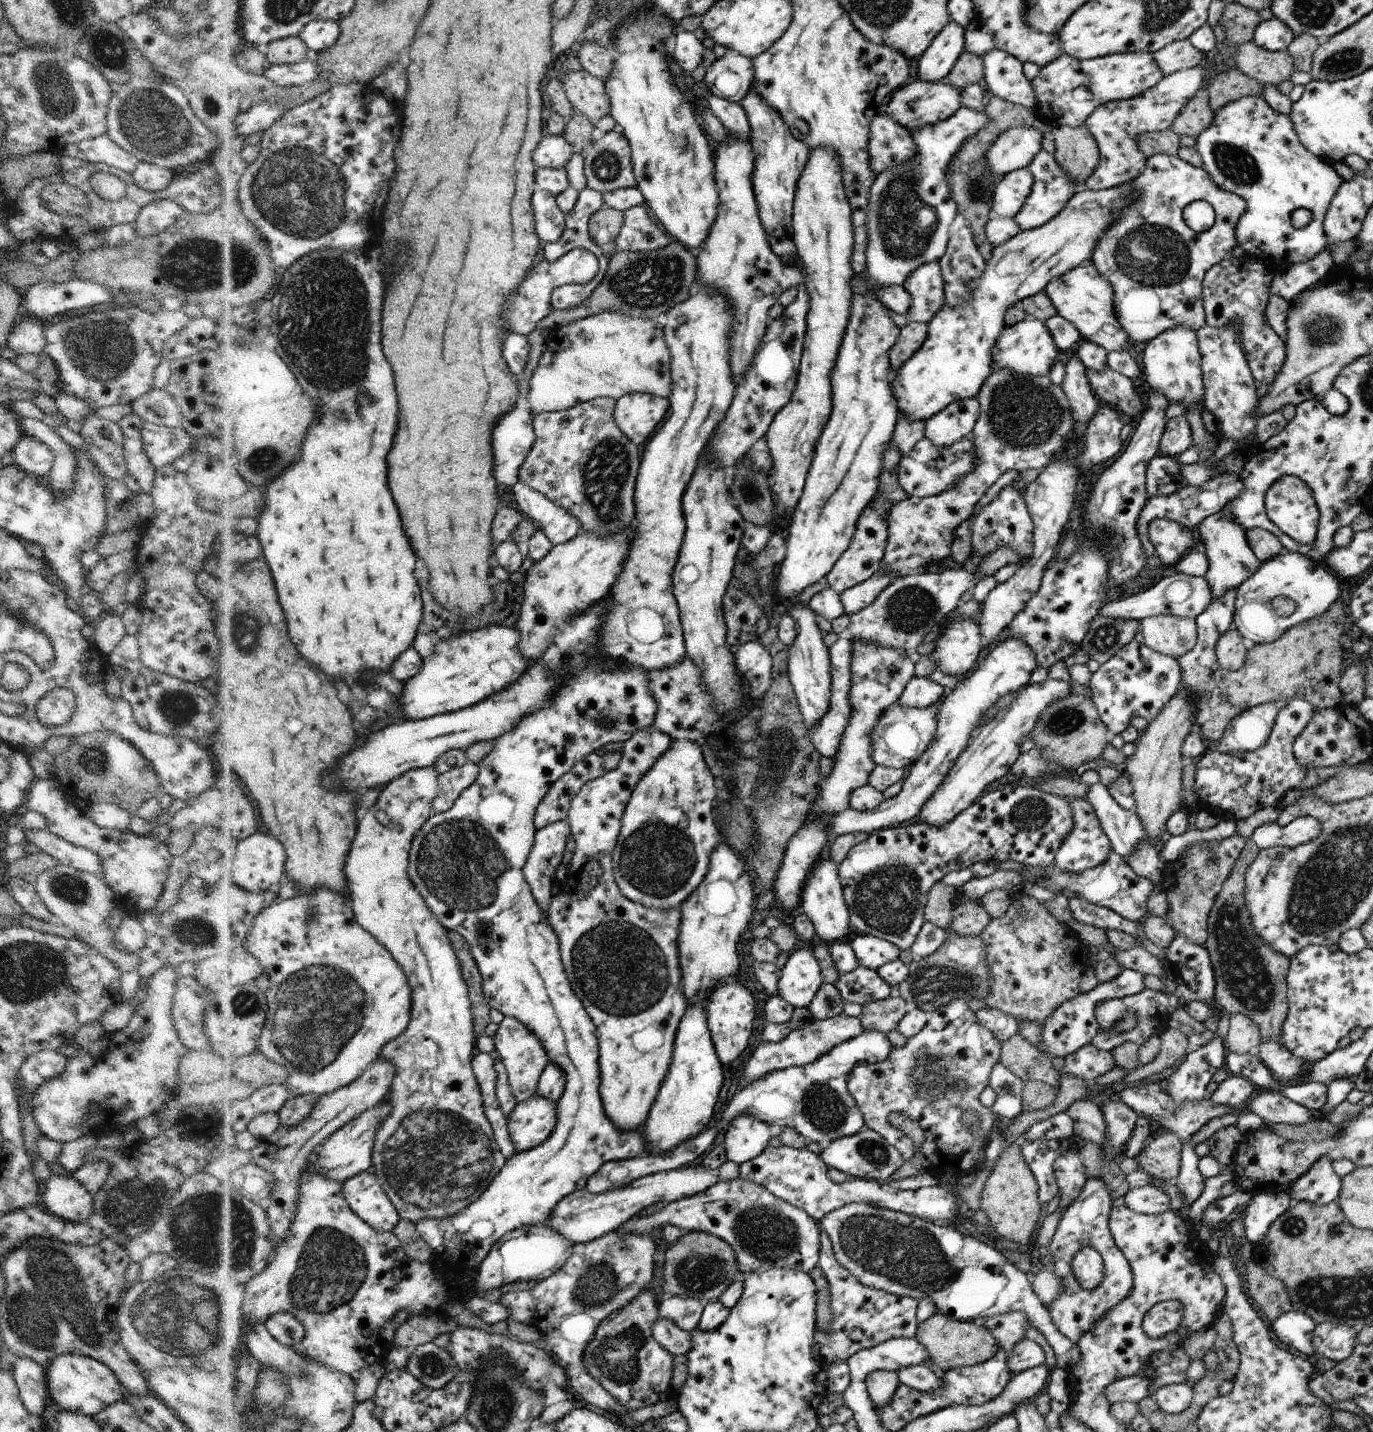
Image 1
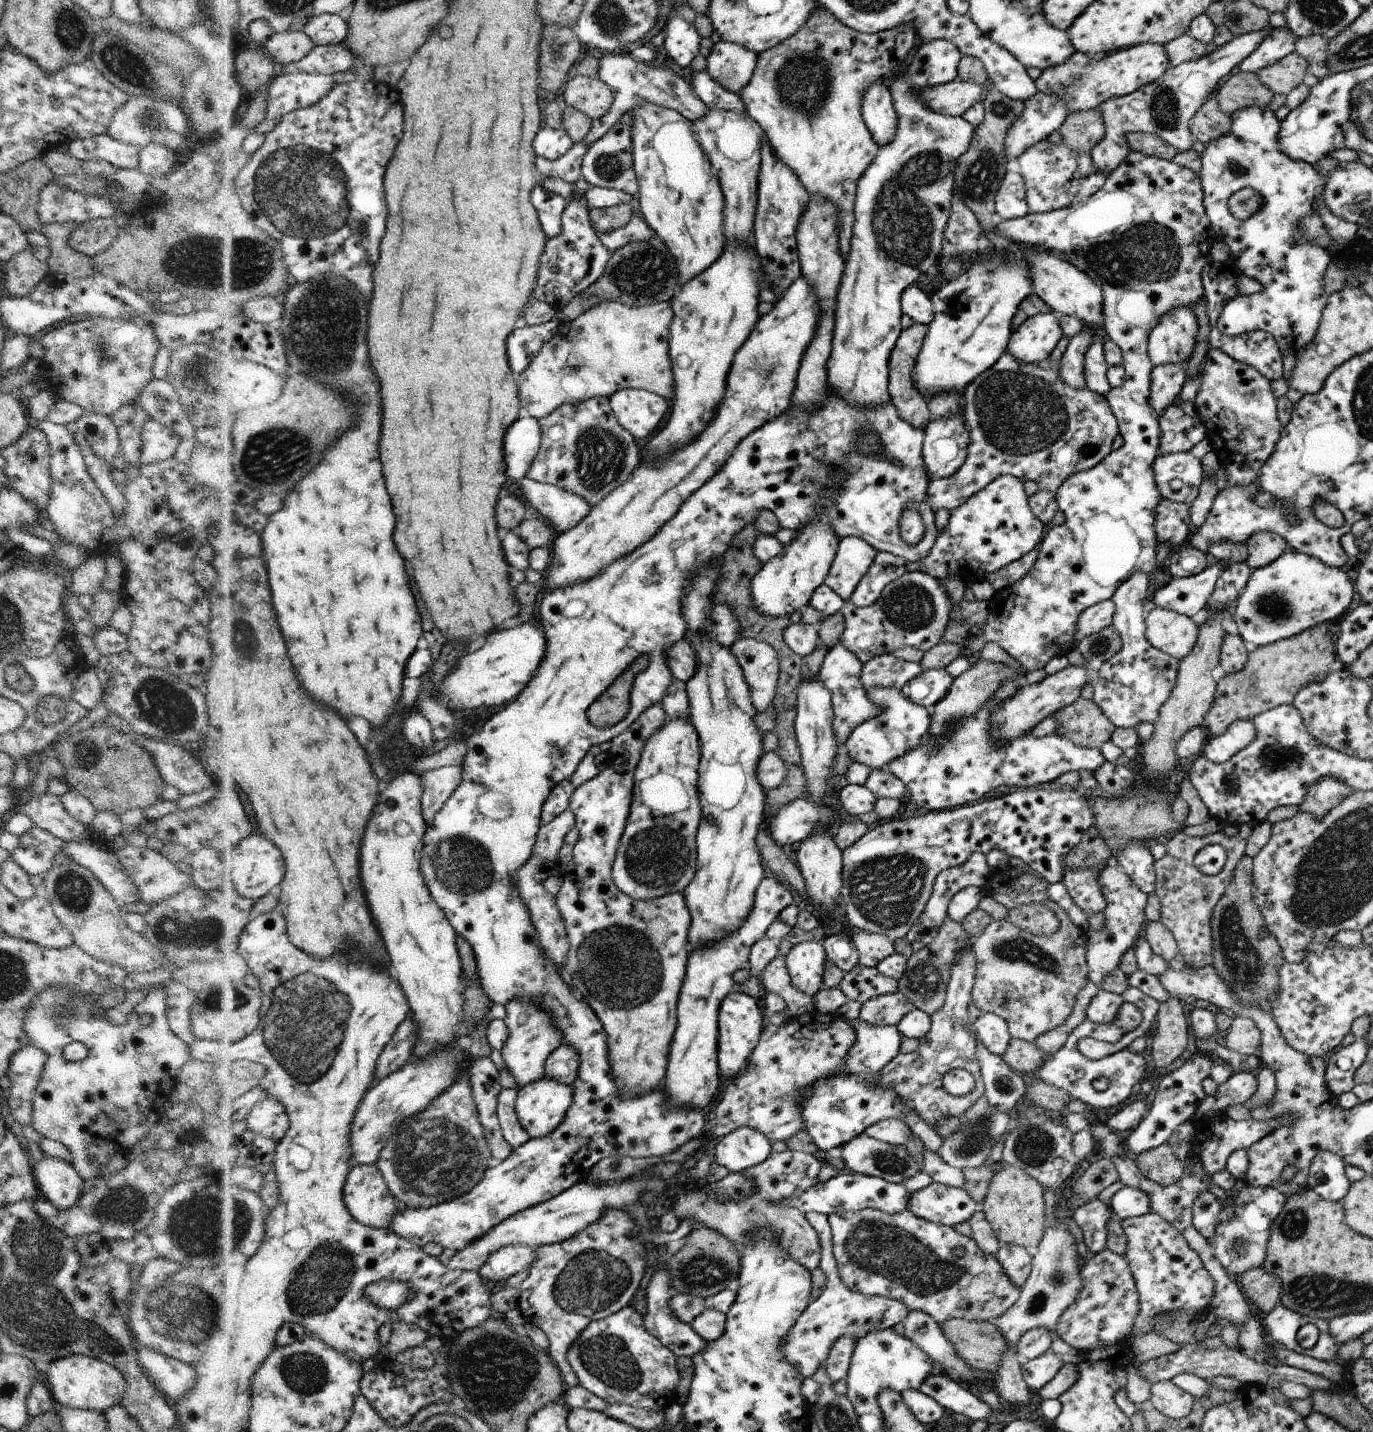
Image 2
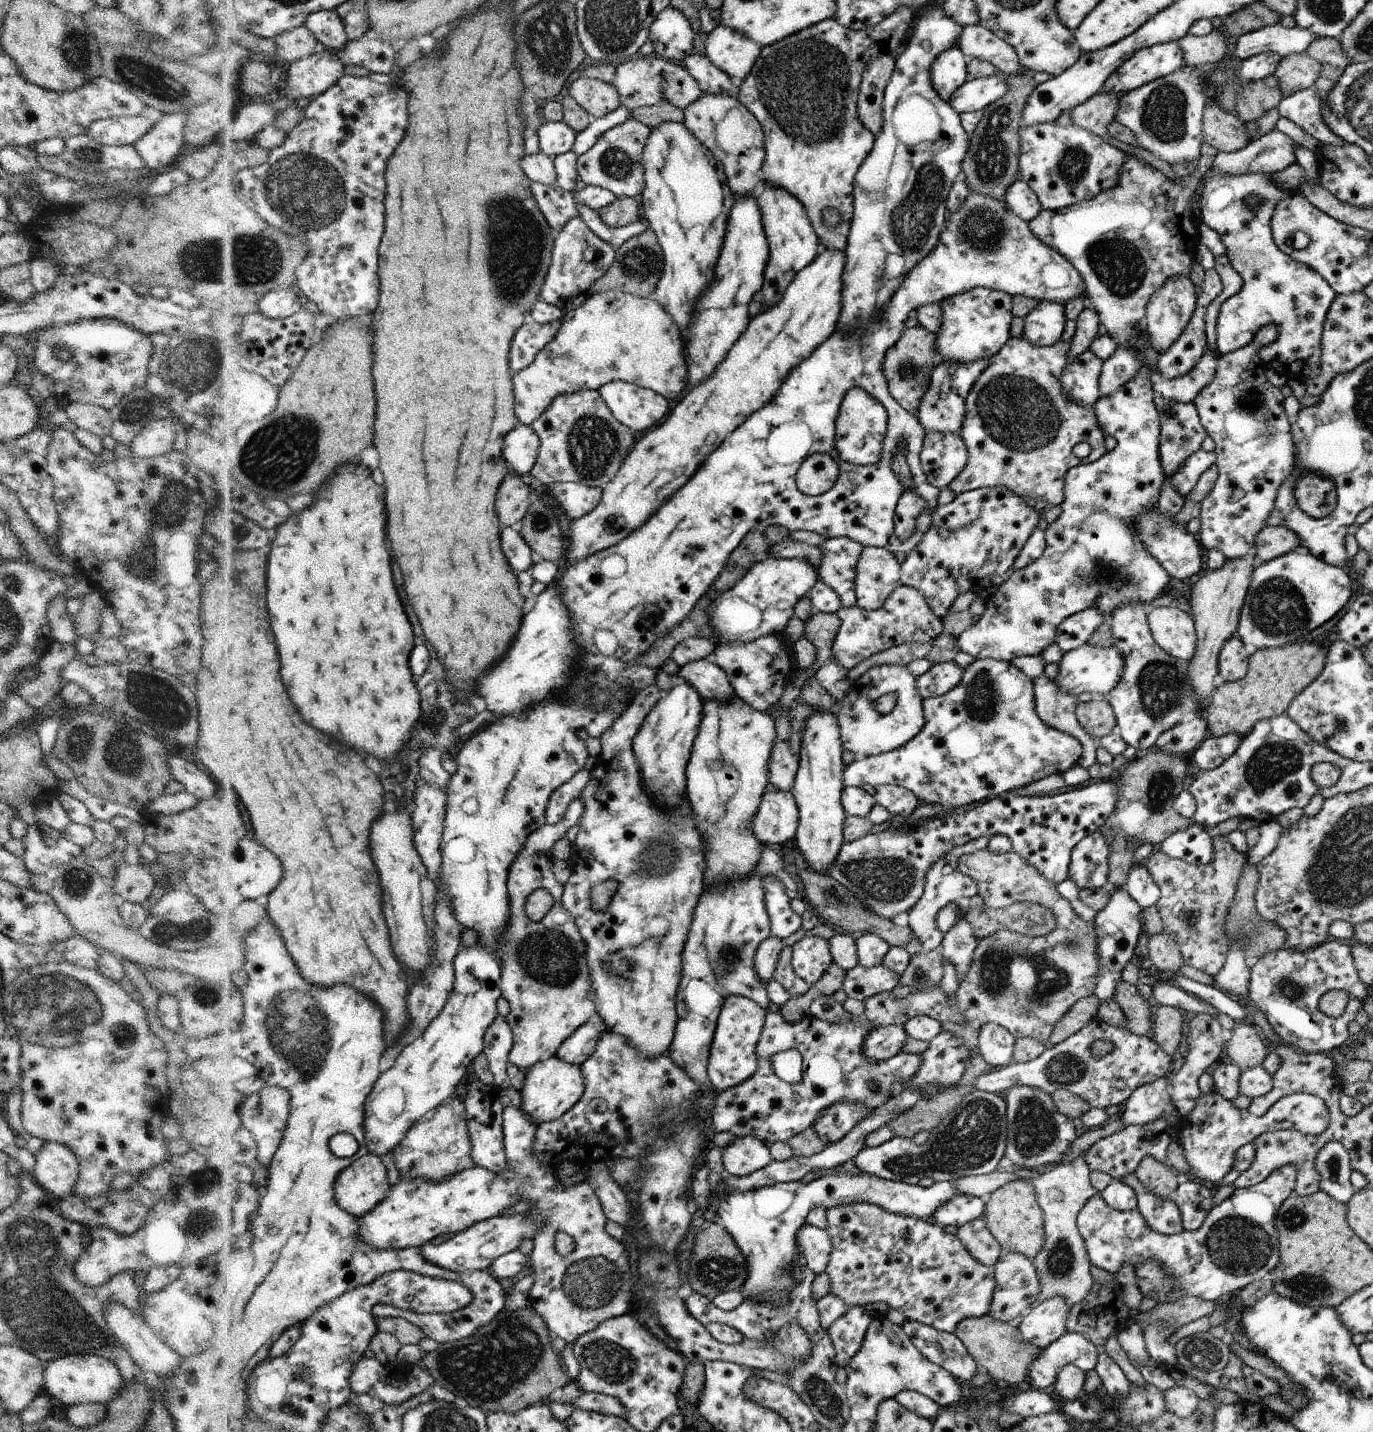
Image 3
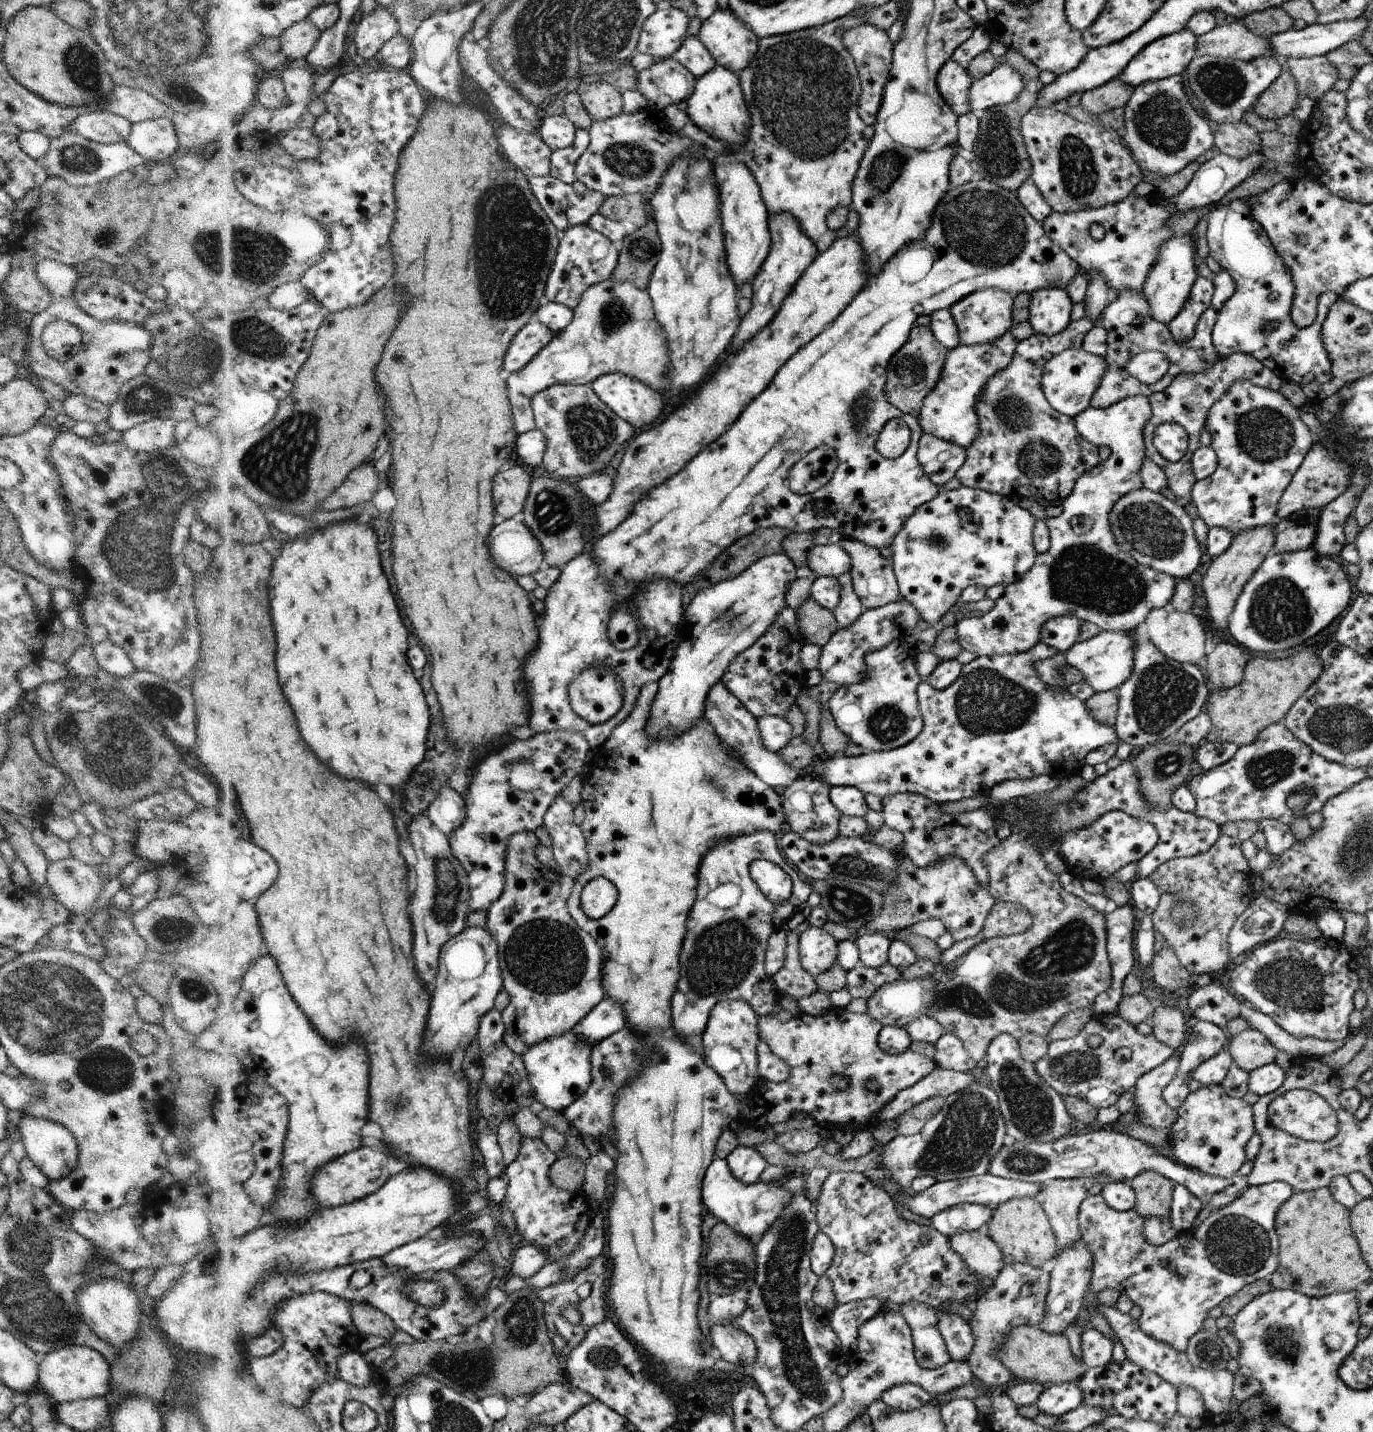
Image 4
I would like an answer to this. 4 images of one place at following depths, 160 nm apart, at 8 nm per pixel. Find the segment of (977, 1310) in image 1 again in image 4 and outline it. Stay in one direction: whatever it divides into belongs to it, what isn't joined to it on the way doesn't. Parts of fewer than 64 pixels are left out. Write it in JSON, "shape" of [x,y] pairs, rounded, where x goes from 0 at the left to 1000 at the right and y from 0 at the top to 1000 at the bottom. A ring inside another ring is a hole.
{"shape":[[[609,818],[604,820],[594,838],[594,851],[597,859],[606,865],[609,873],[607,883],[604,884],[600,891],[605,894],[608,907],[612,911],[634,906],[643,910],[650,908],[655,911],[666,909],[681,914],[685,918],[682,927],[688,936],[693,950],[704,951],[711,939],[709,928],[698,918],[688,916],[686,911],[696,909],[708,913],[712,906],[718,902],[718,899],[715,901],[714,891],[706,886],[700,876],[694,872],[692,865],[679,856],[674,856],[654,849],[651,841],[650,837],[644,830],[637,828],[628,819]]]}

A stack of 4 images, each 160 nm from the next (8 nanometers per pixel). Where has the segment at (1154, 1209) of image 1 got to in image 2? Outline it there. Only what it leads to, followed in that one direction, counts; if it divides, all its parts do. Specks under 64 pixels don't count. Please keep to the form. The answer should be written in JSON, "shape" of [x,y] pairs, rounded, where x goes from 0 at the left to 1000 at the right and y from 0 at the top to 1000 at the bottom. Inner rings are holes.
{"shape":[[[819,828],[809,836],[809,842],[811,846],[819,852],[822,850],[830,850],[838,847],[839,837],[835,832]]]}

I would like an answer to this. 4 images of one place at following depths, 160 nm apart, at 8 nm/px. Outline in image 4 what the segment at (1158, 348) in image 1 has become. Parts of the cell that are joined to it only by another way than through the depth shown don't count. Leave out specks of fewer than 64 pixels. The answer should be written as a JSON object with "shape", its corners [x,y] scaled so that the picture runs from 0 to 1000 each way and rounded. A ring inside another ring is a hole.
{"shape":[[[866,163],[860,166],[855,165],[846,172],[846,179],[843,179],[843,184],[840,186],[831,203],[838,211],[838,219],[844,226],[851,227],[858,221],[858,219],[862,216],[863,211],[866,209],[869,198],[872,196],[873,190],[869,177],[871,168],[870,170]]]}

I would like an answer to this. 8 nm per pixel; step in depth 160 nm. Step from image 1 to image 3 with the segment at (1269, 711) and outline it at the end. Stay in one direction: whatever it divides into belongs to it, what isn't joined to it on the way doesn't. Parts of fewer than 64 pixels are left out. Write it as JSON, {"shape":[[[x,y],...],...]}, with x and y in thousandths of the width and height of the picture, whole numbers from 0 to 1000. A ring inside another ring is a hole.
{"shape":[[[894,512],[891,515],[880,513],[865,529],[870,531],[874,538],[886,537],[901,525],[905,515],[900,512]]]}

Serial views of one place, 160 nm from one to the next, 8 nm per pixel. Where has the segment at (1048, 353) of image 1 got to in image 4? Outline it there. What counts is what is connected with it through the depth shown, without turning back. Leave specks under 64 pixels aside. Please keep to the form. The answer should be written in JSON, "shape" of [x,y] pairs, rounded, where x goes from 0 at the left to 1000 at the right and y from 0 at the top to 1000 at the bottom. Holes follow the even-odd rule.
{"shape":[[[763,200],[751,205],[749,223],[753,233],[766,235],[779,226],[781,211],[775,201]]]}

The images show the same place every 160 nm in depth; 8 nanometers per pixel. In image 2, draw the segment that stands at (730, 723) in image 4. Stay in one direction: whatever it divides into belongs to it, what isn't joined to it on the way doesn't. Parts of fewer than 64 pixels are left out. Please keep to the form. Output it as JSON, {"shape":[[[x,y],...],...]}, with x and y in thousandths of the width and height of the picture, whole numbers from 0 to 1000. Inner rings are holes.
{"shape":[[[498,446],[493,447],[489,453],[487,454],[487,465],[490,469],[490,473],[499,477],[505,473],[510,461],[508,459],[507,454]]]}

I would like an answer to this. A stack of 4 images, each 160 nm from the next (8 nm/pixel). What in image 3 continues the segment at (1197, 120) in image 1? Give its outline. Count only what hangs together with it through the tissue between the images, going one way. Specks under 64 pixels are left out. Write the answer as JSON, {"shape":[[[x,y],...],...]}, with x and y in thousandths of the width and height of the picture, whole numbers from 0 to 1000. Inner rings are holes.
{"shape":[[[879,73],[876,78],[876,97],[887,105],[898,107],[912,98],[907,86],[888,73]]]}

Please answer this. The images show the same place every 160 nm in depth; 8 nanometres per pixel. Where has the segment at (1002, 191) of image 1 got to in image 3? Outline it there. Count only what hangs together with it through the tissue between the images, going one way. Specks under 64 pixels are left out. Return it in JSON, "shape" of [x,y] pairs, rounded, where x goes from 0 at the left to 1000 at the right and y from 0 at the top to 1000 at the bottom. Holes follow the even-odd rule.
{"shape":[[[743,124],[736,130],[730,141],[735,147],[748,156],[760,146],[753,133],[751,133],[747,126]]]}

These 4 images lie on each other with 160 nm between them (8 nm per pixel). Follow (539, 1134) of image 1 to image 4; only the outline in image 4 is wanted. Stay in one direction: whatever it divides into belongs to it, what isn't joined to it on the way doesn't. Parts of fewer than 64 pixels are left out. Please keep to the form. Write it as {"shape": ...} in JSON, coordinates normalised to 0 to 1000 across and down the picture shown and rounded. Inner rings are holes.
{"shape":[[[416,720],[387,730],[380,737],[390,768],[408,777],[421,768],[431,757],[431,732],[423,723]]]}

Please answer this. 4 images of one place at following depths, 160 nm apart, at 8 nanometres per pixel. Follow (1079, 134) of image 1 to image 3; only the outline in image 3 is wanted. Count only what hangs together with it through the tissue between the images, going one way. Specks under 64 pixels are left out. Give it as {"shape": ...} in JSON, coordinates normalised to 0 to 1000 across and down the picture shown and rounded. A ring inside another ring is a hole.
{"shape":[[[800,65],[781,76],[779,84],[784,87],[807,98],[807,87],[812,84],[816,66]]]}

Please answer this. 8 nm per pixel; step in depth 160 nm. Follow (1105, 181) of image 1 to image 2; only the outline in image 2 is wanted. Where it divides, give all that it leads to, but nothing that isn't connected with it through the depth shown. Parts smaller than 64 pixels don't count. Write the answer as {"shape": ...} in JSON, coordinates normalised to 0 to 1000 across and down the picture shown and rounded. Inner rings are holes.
{"shape":[[[925,21],[908,23],[899,26],[895,29],[883,33],[883,35],[873,41],[864,43],[856,47],[851,47],[849,50],[839,59],[832,60],[825,65],[808,68],[800,75],[804,86],[804,96],[795,105],[794,110],[798,117],[803,120],[806,125],[811,119],[820,113],[824,104],[820,98],[820,93],[840,93],[851,101],[856,102],[859,106],[867,105],[870,98],[866,90],[867,83],[880,70],[887,57],[897,52],[897,47],[902,46],[909,41],[926,23]]]}

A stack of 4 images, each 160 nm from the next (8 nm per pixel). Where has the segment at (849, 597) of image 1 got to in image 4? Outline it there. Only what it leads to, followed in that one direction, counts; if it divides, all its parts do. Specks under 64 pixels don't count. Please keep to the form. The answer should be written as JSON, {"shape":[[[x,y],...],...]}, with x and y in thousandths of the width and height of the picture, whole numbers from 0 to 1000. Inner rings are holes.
{"shape":[[[613,376],[611,381],[616,385],[616,387],[619,388],[620,396],[618,400],[620,401],[621,411],[630,425],[637,425],[657,419],[649,390],[645,390],[639,382],[631,381],[625,376]]]}

